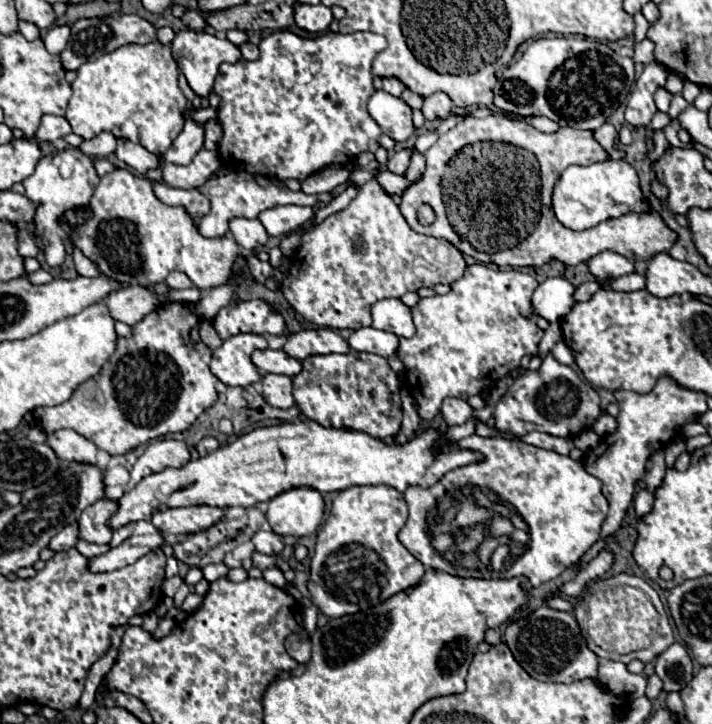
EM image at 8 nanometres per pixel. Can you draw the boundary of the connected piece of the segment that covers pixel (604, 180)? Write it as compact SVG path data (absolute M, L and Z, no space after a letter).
M606 160L590 166L572 164L558 178L552 192L552 208L556 218L570 230L588 230L608 218L626 212L644 212L648 204L642 200L636 170L626 160Z

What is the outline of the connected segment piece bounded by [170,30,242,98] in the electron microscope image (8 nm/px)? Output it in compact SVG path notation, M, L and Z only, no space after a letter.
M182 30L176 34L174 42L172 42L172 56L180 68L180 72L186 76L188 86L194 90L196 96L200 98L208 98L212 92L212 84L216 80L216 72L218 66L222 62L238 62L242 58L240 48L234 46L230 40L220 40L212 34L206 32L194 32L194 30Z

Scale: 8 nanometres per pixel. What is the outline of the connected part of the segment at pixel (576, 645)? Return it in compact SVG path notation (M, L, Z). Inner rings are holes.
M542 606L534 610L528 618L520 618L518 622L512 622L504 632L504 640L512 650L516 662L532 678L540 682L570 684L582 678L596 678L598 674L598 656L586 646L586 640L580 632L576 618L568 612Z

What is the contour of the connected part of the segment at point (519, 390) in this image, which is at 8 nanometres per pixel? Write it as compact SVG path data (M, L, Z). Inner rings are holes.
M552 354L542 358L542 366L536 372L524 372L514 380L510 390L500 398L494 410L496 428L522 436L538 430L552 436L570 438L586 428L592 428L600 416L600 396L588 380L584 380L574 368L560 364Z

